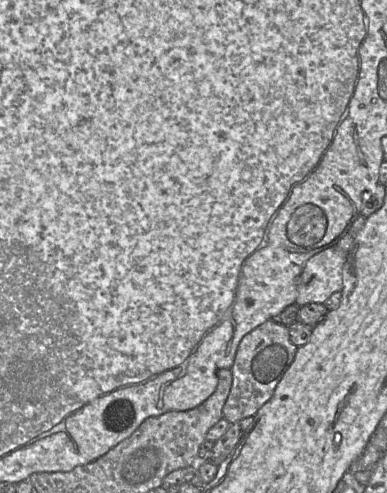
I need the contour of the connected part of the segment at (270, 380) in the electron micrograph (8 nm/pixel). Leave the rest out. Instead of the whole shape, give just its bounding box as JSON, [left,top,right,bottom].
[223,320,297,423]

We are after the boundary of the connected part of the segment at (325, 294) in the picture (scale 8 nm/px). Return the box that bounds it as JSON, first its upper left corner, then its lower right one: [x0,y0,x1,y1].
[295,246,348,306]

